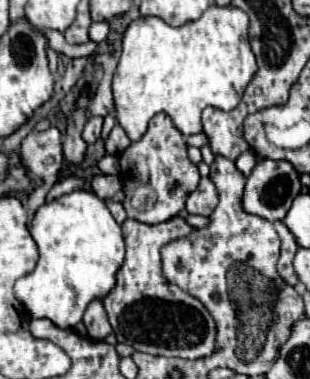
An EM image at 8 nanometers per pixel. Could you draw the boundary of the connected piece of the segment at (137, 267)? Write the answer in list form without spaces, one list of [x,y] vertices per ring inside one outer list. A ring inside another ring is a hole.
[[[174,217],[160,225],[144,225],[140,221],[126,219],[122,231],[126,241],[126,259],[118,273],[116,289],[112,289],[112,293],[102,301],[118,343],[128,343],[142,353],[182,359],[200,359],[216,353],[216,325],[208,309],[178,285],[170,283],[162,273],[160,249],[176,239],[188,237],[194,227],[190,227],[182,217]]]

